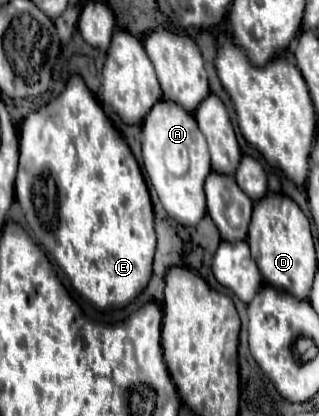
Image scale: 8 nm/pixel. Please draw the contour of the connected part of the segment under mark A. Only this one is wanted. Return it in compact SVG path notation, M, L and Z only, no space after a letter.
M160 99L142 121L142 157L148 179L168 217L182 225L196 225L206 215L204 179L212 171L210 153L192 113L174 101Z

